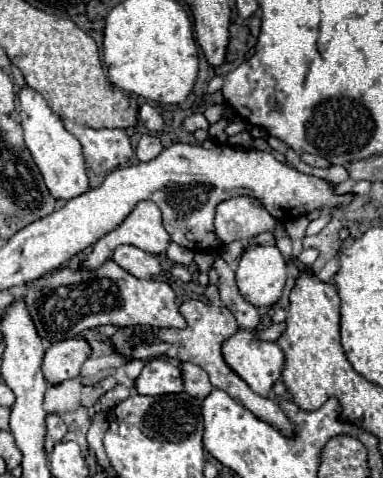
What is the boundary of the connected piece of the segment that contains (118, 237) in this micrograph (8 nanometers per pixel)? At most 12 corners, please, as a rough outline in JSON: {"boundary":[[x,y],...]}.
{"boundary":[[140,201],[84,259],[96,269],[120,245],[156,255],[170,235],[158,205]]}

